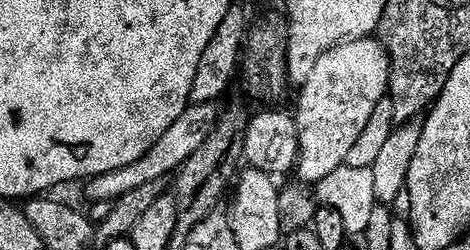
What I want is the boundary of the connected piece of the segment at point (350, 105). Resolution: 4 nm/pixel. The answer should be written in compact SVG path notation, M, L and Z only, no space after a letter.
M372 36L359 37L356 39L346 39L341 44L336 45L327 55L323 55L315 63L315 67L308 70L309 78L305 81L305 86L301 89L301 102L295 108L297 118L297 129L301 133L301 151L299 154L300 164L309 165L310 182L321 181L331 171L335 171L339 166L345 164L347 155L351 155L351 147L355 147L355 142L359 135L363 135L363 127L371 123L371 115L375 115L375 107L386 100L391 89L391 54L380 40Z

